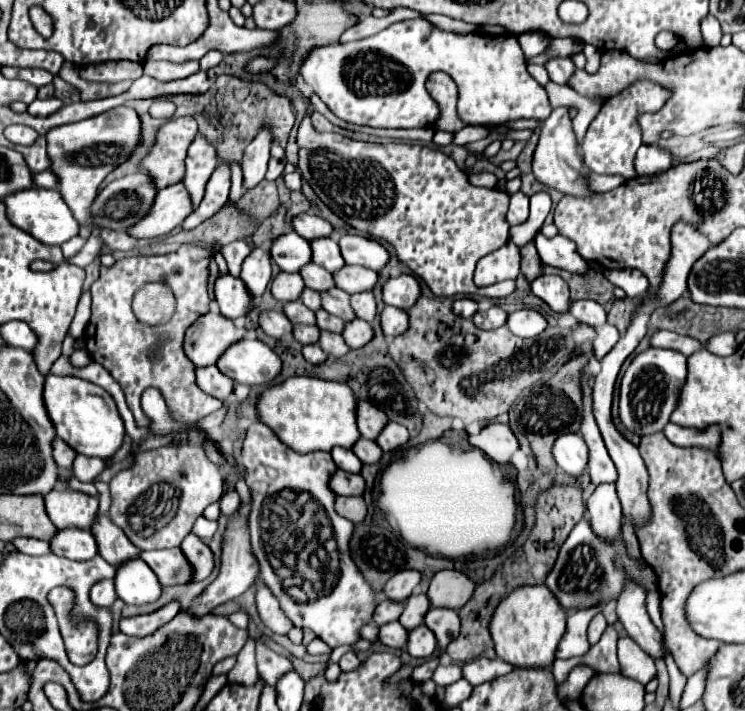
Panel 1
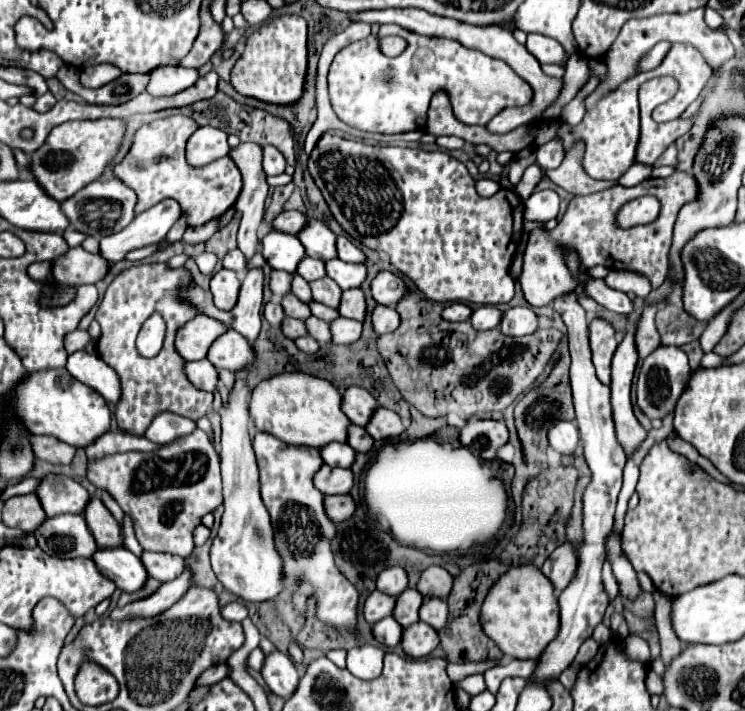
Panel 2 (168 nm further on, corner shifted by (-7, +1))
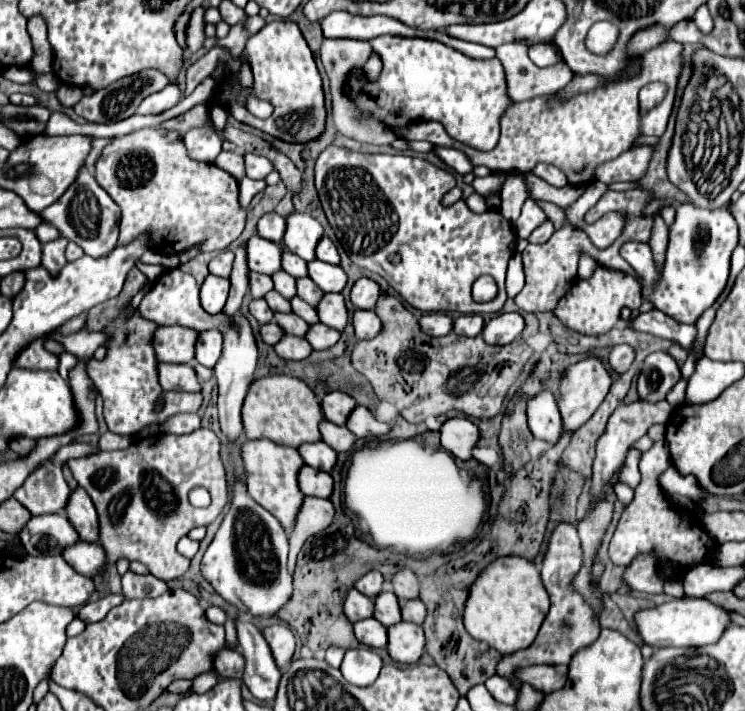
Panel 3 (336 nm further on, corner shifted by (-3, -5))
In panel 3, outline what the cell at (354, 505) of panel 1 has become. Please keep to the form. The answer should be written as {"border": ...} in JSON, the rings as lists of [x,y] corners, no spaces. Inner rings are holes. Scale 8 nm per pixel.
{"border":[[[306,498],[296,520],[296,528],[290,534],[290,556],[288,556],[288,572],[294,574],[296,556],[302,550],[306,538],[326,530],[336,516],[336,508],[330,500],[324,498]]]}

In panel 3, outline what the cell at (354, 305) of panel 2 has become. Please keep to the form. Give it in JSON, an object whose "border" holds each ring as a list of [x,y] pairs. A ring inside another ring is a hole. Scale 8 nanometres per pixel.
{"border":[[[324,294],[324,300],[318,304],[318,316],[320,322],[324,322],[330,328],[344,330],[348,324],[348,310],[342,294]]]}

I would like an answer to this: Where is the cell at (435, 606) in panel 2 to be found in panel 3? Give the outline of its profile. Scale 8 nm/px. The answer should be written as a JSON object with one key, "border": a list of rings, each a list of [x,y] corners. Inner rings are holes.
{"border":[[[406,600],[402,602],[402,618],[406,622],[414,622],[414,624],[424,624],[426,620],[426,606],[422,600]]]}

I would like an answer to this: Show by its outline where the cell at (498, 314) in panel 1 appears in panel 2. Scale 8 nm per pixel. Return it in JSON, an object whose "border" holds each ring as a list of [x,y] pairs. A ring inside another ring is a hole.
{"border":[[[480,306],[472,312],[470,316],[470,324],[476,330],[492,330],[500,324],[502,312],[496,306]]]}

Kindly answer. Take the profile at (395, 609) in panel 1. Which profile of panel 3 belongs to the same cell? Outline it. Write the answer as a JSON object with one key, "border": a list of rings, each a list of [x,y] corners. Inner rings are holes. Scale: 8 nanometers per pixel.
{"border":[[[358,590],[348,592],[346,602],[344,602],[344,614],[348,616],[348,620],[354,624],[358,620],[364,618],[372,618],[374,616],[374,600],[360,594]]]}

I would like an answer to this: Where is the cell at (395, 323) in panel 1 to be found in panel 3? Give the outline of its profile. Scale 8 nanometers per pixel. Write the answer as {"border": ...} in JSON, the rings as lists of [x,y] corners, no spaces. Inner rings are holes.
{"border":[[[356,310],[352,320],[354,320],[354,330],[358,340],[368,340],[382,332],[382,322],[372,310]]]}

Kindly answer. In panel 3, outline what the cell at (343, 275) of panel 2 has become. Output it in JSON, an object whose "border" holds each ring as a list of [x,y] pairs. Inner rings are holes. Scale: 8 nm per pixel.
{"border":[[[320,260],[308,262],[308,276],[324,292],[342,292],[346,282],[348,282],[348,274],[340,266],[334,266],[334,264],[328,264],[328,262],[320,262]]]}

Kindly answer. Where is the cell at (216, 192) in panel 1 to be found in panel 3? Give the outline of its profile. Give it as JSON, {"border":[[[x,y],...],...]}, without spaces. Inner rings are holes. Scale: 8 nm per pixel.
{"border":[[[144,128],[120,138],[114,138],[96,162],[96,180],[120,206],[120,238],[118,244],[126,244],[142,232],[152,232],[150,248],[154,252],[178,254],[192,244],[202,244],[204,252],[224,250],[236,240],[244,230],[246,210],[238,206],[238,180],[216,164],[194,162],[188,158],[186,147],[176,130],[164,128]]]}

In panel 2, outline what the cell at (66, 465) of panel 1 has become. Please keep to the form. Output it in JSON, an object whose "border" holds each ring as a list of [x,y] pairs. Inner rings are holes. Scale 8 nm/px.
{"border":[[[32,436],[32,450],[36,458],[50,464],[70,464],[76,448],[60,442],[52,436]]]}

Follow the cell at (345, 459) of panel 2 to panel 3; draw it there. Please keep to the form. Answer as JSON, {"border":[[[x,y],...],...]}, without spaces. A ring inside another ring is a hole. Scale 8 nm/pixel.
{"border":[[[314,442],[314,444],[302,444],[300,446],[300,456],[306,464],[310,464],[316,470],[330,472],[336,466],[336,450],[332,450],[326,442]]]}

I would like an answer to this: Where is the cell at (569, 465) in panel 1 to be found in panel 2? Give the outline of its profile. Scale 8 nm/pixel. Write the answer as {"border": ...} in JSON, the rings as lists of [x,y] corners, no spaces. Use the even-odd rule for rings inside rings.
{"border":[[[556,422],[552,430],[548,430],[548,442],[554,450],[564,456],[570,456],[578,446],[578,428],[574,422]]]}

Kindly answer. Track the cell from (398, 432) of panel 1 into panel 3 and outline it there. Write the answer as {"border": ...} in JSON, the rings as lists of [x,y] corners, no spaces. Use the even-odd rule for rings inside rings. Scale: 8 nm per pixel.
{"border":[[[366,406],[354,408],[346,426],[348,426],[350,432],[356,434],[356,438],[368,438],[368,434],[372,438],[382,438],[390,432],[390,426],[384,424],[384,422],[378,422]]]}

